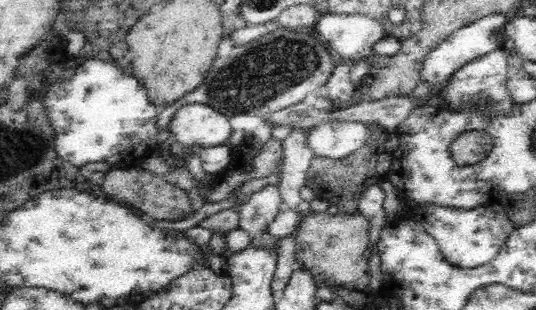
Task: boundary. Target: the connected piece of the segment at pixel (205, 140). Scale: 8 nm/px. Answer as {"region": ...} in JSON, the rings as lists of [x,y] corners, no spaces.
{"region":[[[184,103],[178,108],[171,120],[170,130],[183,148],[190,145],[224,146],[233,131],[226,114],[211,105],[197,103]]]}

